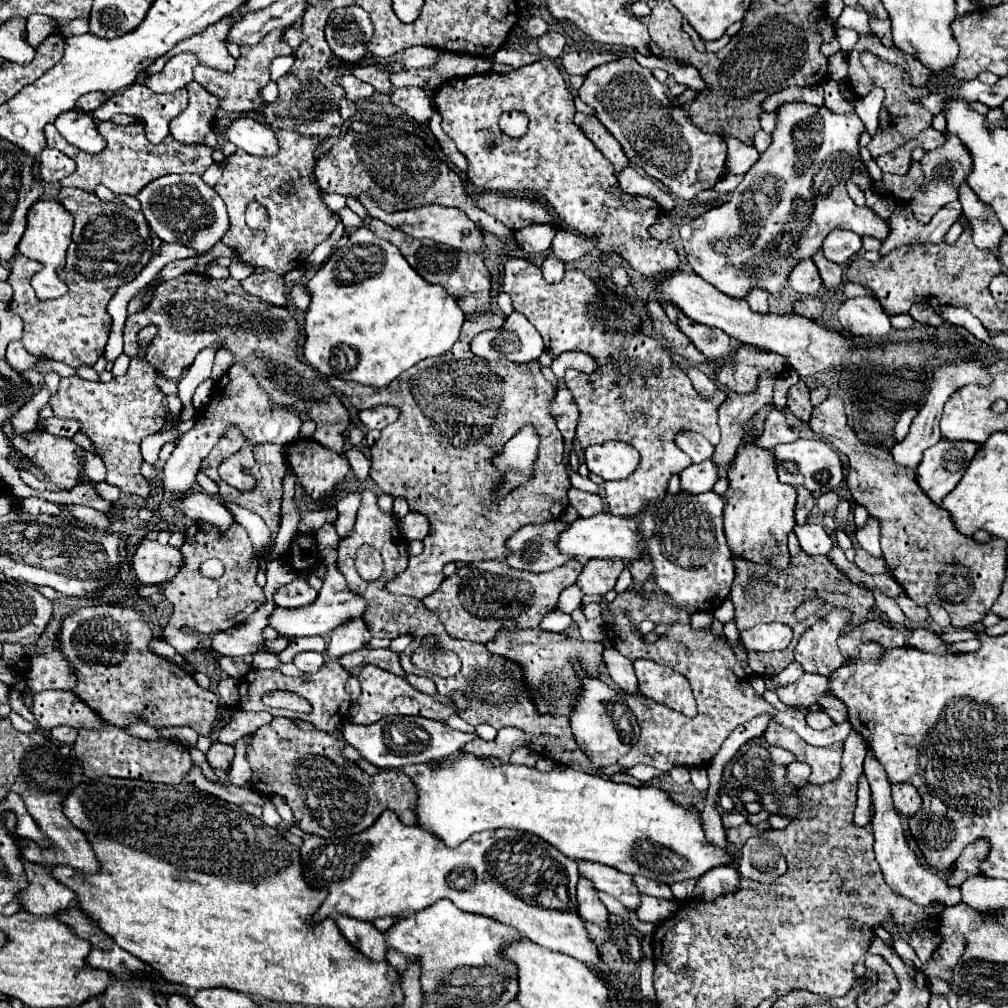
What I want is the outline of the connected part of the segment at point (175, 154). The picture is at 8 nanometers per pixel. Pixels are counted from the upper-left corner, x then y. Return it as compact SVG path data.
M102 121L98 125L100 135L106 141L106 149L98 155L92 153L82 153L80 149L74 149L54 125L46 125L46 137L48 137L48 147L56 147L62 153L66 153L70 159L76 161L76 171L60 181L60 185L68 187L78 187L88 193L94 193L94 187L98 183L106 185L114 193L128 193L132 197L138 195L138 191L150 183L152 179L158 179L162 175L170 173L204 173L214 161L212 161L212 147L208 145L184 145L176 141L172 135L168 135L160 145L152 145L146 135L142 123L134 125L116 125L110 121Z

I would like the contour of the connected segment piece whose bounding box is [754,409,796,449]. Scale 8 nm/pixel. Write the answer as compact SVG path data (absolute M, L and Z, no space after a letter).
M772 409L772 413L768 413L766 417L766 423L764 423L764 429L758 437L754 437L754 445L758 447L764 447L764 449L770 449L774 445L780 445L780 443L790 443L796 439L796 433L786 425L786 415Z

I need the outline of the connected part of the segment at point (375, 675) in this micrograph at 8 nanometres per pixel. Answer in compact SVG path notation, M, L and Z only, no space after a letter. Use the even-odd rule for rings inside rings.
M364 665L358 673L358 681L362 687L362 695L352 701L350 711L348 711L348 721L360 723L360 725L370 725L376 723L378 719L386 717L386 715L422 715L428 719L440 719L446 721L450 715L456 713L456 707L464 709L468 705L468 699L462 693L454 693L454 703L446 697L426 697L424 693L420 693L418 689L410 687L410 683L398 675L392 675L376 665Z

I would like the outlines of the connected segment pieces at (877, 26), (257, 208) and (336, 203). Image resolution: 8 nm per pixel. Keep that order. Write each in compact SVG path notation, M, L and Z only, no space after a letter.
M870 21L870 27L874 31L874 35L878 35L878 39L882 41L884 47L892 47L892 33L890 33L890 21Z
M250 203L246 207L246 223L254 229L264 229L268 225L268 213L262 205L258 203Z
M324 193L324 195L322 195L322 201L324 201L332 211L338 211L338 209L346 207L346 197L344 197L344 195L336 195L336 193L328 195L328 193Z

